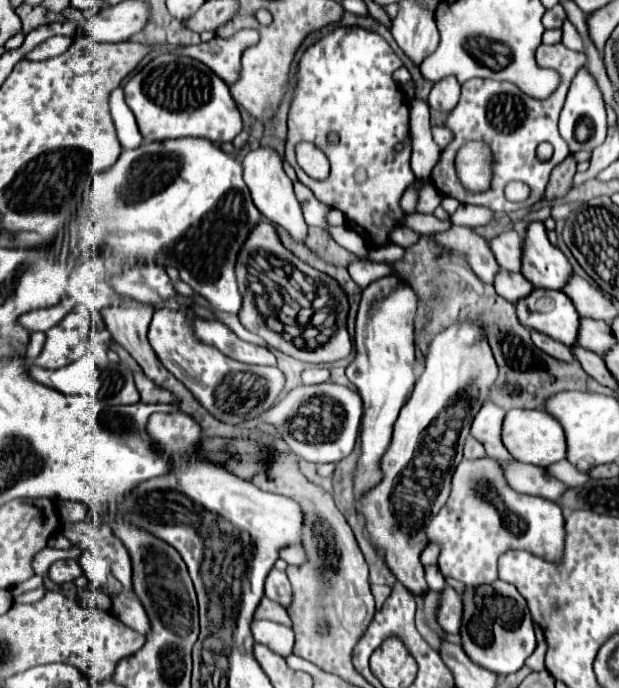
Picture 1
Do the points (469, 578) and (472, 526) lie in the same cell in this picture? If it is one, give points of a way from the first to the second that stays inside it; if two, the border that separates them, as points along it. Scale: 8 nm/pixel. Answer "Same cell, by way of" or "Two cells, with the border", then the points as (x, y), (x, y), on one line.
Same cell, by way of (472, 552)

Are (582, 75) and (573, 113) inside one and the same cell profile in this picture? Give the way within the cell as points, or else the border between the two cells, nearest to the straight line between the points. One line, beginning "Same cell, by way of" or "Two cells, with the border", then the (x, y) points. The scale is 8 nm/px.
Same cell, by way of (578, 94)

